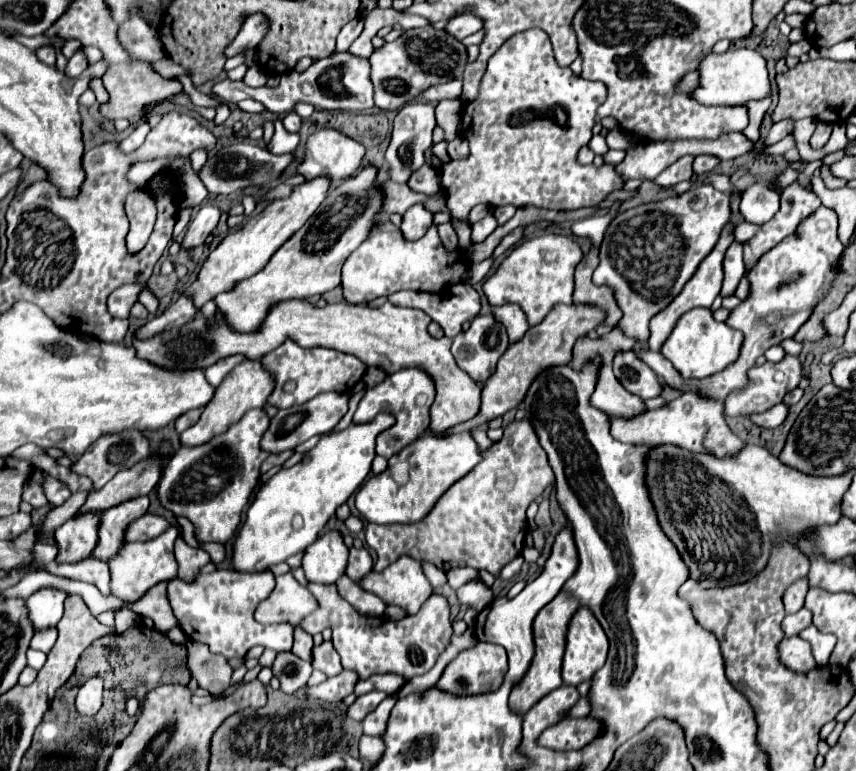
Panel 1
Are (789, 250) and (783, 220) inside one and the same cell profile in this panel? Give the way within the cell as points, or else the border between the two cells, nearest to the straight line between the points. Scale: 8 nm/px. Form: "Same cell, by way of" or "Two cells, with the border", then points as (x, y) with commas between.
Two cells, with the border (763, 256), (775, 248), (777, 244), (782, 243), (784, 239), (787, 239), (787, 236), (791, 236), (799, 227), (799, 224), (811, 216)

